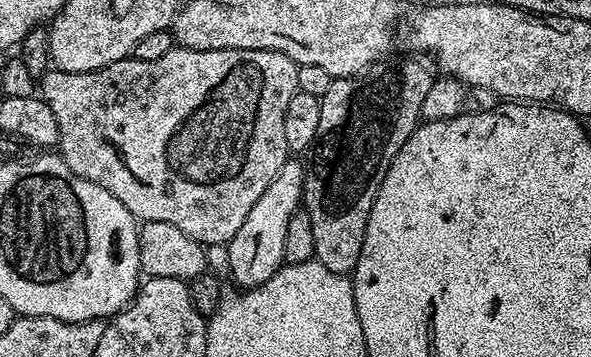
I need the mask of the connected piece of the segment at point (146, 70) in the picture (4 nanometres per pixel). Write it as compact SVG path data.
M174 45L156 61L139 61L130 57L100 67L97 71L83 73L50 69L40 76L39 95L49 106L51 113L55 113L55 125L59 125L59 154L76 175L107 189L107 193L118 199L134 219L141 223L167 221L175 225L175 229L183 229L183 233L202 245L228 244L229 239L239 233L239 225L243 225L255 201L263 197L263 191L275 181L283 165L290 162L291 152L287 145L287 132L283 130L283 117L287 117L287 105L291 105L291 97L295 97L298 91L297 69L298 64L293 63L291 57L278 51L200 51Z

